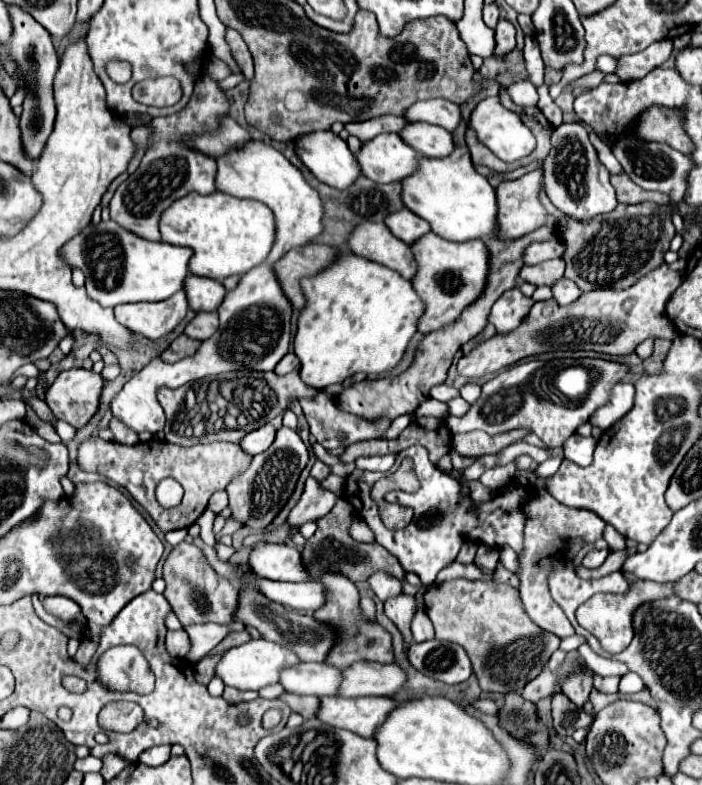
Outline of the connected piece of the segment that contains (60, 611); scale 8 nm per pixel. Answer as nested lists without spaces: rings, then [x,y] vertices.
[[[45,597],[43,607],[47,613],[59,617],[65,623],[73,623],[79,615],[79,605],[67,597]]]

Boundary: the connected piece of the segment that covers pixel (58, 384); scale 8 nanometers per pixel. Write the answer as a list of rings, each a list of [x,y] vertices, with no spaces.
[[[69,369],[57,375],[57,381],[53,381],[47,389],[47,405],[51,407],[53,415],[61,421],[67,421],[75,429],[85,427],[91,417],[99,411],[99,401],[101,401],[101,391],[105,387],[105,379],[91,371],[91,369]]]

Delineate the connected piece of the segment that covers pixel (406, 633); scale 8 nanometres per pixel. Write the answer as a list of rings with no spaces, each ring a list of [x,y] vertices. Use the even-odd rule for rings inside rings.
[[[399,593],[399,597],[389,597],[385,601],[385,615],[399,627],[399,631],[403,633],[403,639],[405,639],[405,647],[407,647],[411,643],[409,623],[411,623],[411,619],[415,615],[413,595]]]

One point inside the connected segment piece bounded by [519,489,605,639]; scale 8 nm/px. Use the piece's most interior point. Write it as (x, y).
(551, 524)

